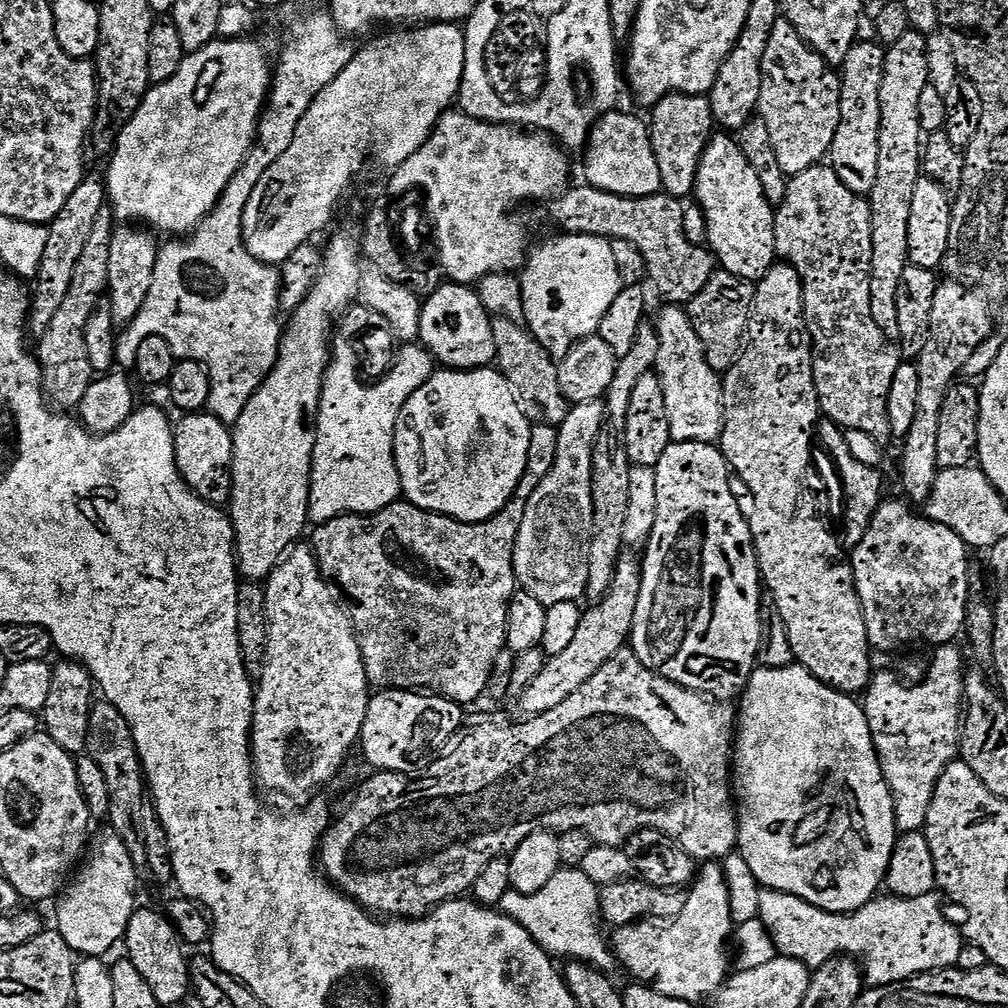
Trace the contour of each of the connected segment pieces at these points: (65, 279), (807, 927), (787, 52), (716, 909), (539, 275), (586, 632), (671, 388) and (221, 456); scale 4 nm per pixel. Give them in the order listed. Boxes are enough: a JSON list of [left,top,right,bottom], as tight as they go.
[[27,174,106,338],[758,889,966,987],[758,18,842,178],[610,862,734,1005],[519,234,622,362],[518,556,642,715],[654,306,724,444],[172,410,234,505]]

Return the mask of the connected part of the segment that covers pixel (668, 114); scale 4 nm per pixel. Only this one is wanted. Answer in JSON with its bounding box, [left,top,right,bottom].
[649,93,716,197]

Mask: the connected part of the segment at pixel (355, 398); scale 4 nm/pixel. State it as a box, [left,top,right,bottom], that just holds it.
[308,345,434,526]

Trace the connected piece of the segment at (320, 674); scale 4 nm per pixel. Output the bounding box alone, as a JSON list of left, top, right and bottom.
[252,543,370,801]

